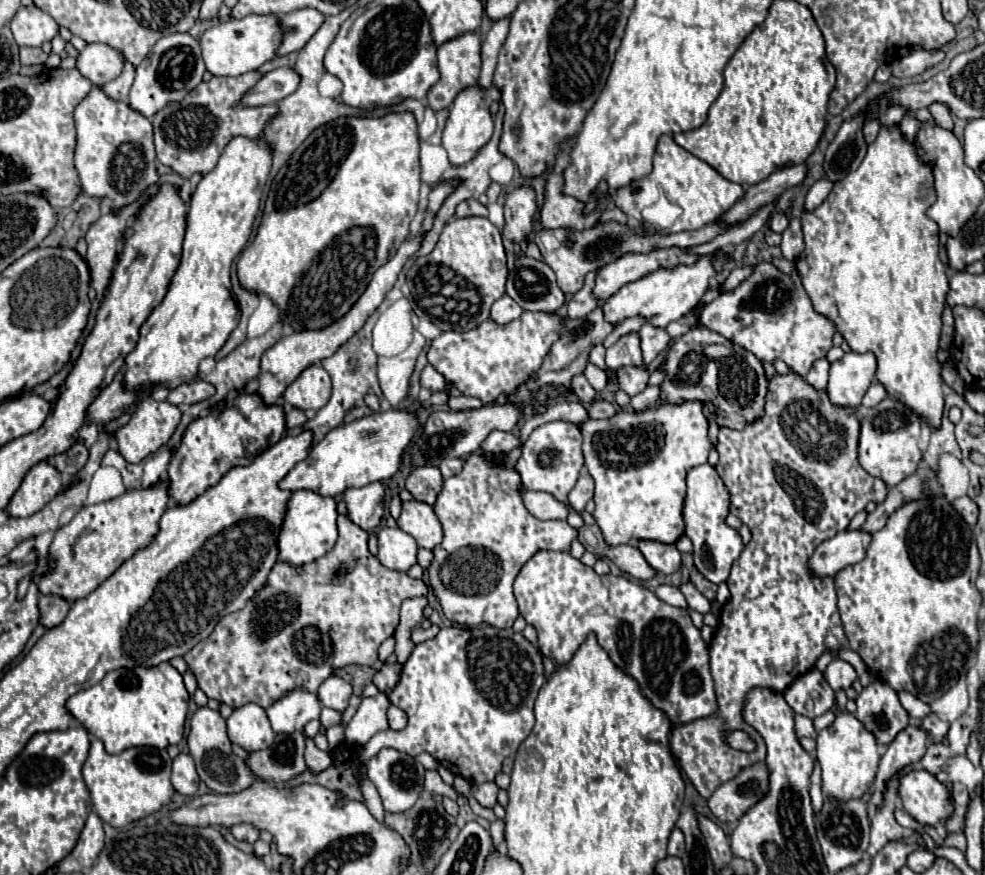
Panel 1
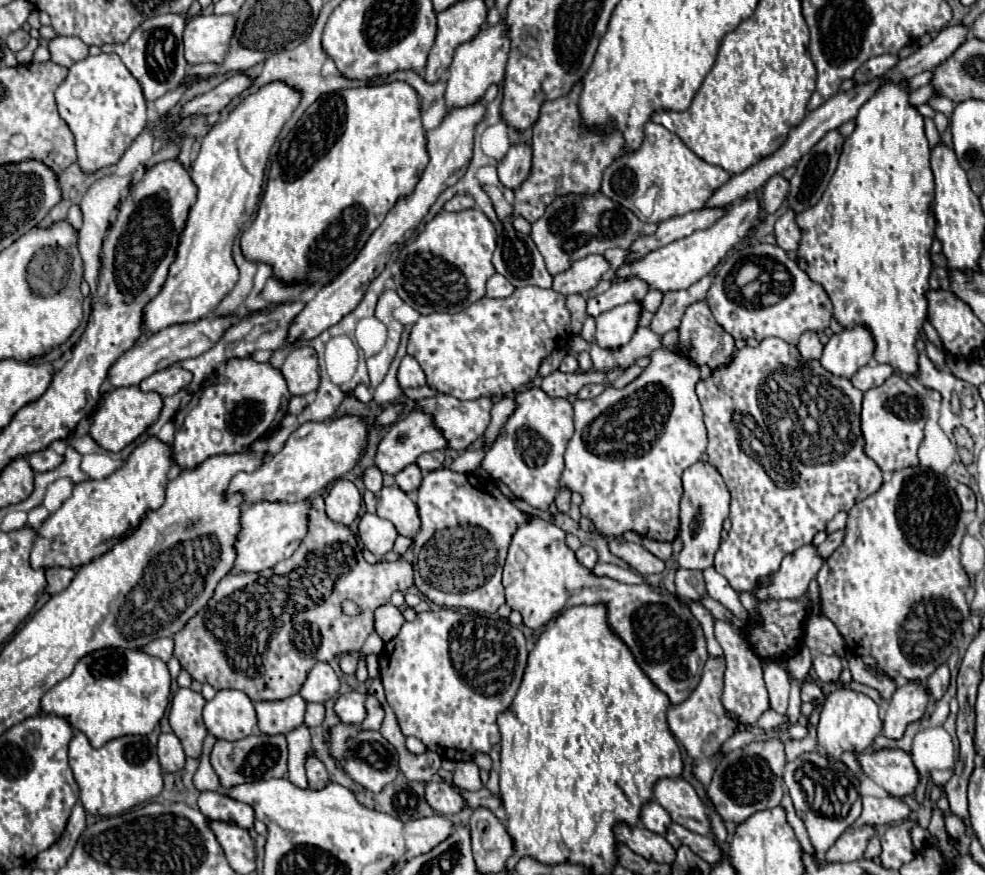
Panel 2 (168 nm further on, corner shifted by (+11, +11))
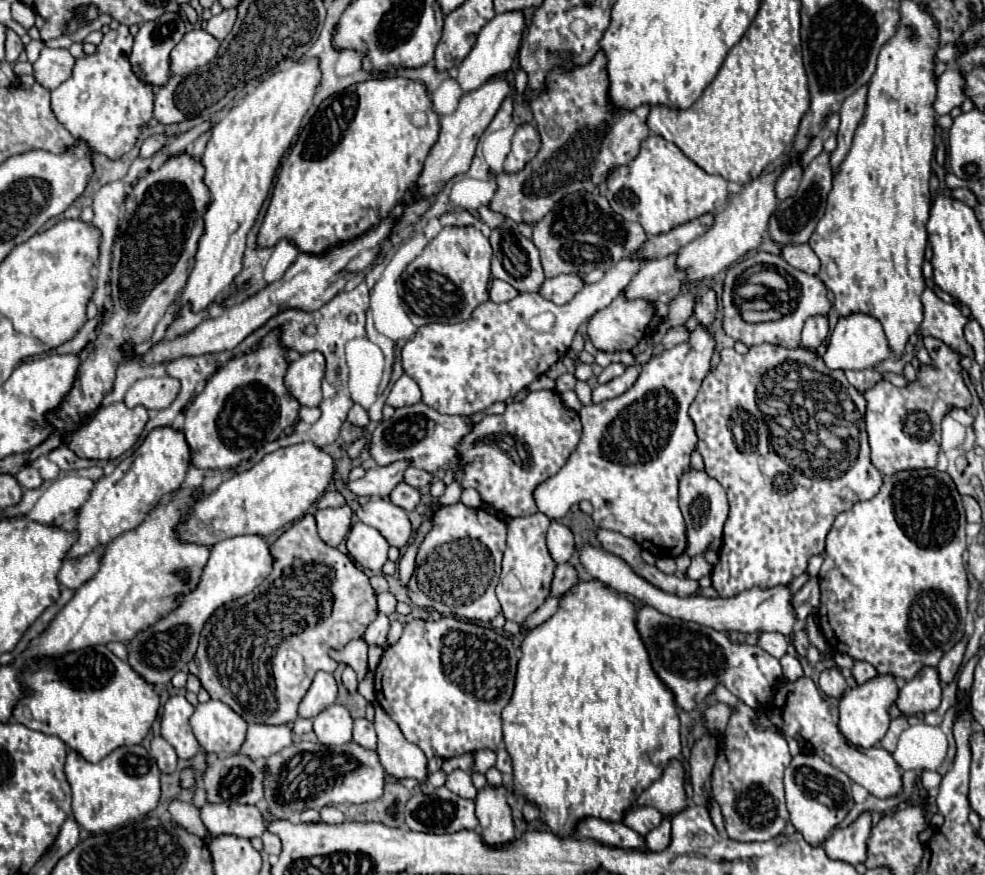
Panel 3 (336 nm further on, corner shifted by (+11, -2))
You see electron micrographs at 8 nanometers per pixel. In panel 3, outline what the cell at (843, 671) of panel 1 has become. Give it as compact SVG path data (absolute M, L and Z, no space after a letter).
M837 668L835 670L823 670L821 678L819 678L819 688L829 698L841 698L845 688L847 688L847 682Z

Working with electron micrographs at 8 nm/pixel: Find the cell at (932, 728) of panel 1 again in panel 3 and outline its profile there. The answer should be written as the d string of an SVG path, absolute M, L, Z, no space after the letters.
M963 636L963 638L941 658L937 670L939 670L939 678L941 678L943 684L949 684L949 682L955 678L961 662L963 662L963 654L965 654L965 648L967 648L967 640L969 640L969 638Z

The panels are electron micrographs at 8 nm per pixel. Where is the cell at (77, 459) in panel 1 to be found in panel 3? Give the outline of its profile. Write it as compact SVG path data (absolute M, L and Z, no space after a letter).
M33 466L23 468L15 478L17 478L17 482L19 482L23 488L39 488L41 482L43 482L41 476L39 476L39 470L33 468Z

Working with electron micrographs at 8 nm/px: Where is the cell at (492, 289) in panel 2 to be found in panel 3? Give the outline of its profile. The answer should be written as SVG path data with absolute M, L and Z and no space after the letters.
M493 280L491 282L491 288L489 288L489 298L493 300L493 302L509 302L509 300L513 300L515 296L517 296L519 292L511 286L511 284L507 284L507 282L503 282L503 280Z

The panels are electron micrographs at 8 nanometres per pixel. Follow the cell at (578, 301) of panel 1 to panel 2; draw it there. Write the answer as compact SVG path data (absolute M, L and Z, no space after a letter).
M567 295L567 309L571 313L571 331L573 333L579 333L581 327L583 327L583 321L585 321L585 299L581 295Z

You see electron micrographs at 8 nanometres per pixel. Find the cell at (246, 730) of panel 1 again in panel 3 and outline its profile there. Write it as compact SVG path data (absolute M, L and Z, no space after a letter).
M219 700L197 704L189 722L197 742L207 754L223 758L235 754L245 742L247 722Z

